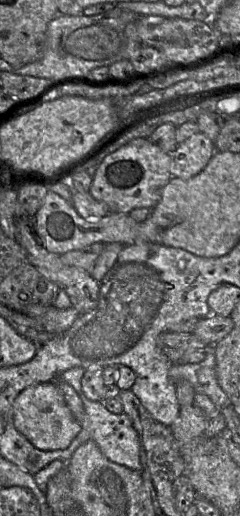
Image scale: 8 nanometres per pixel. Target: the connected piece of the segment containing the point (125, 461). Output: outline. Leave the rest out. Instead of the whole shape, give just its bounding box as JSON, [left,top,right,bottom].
[56,367,142,471]

